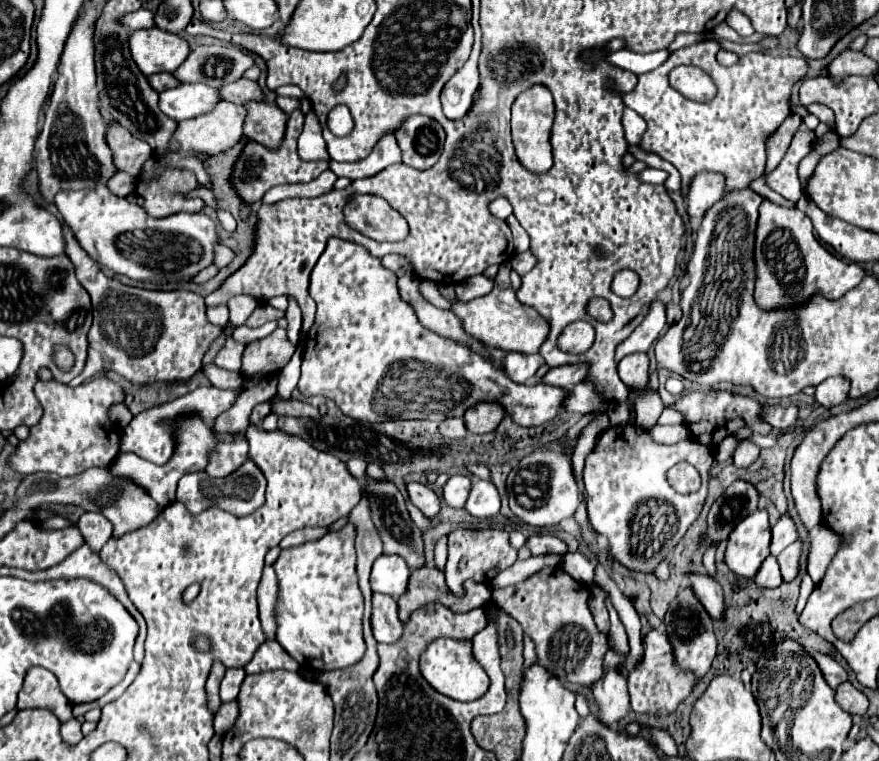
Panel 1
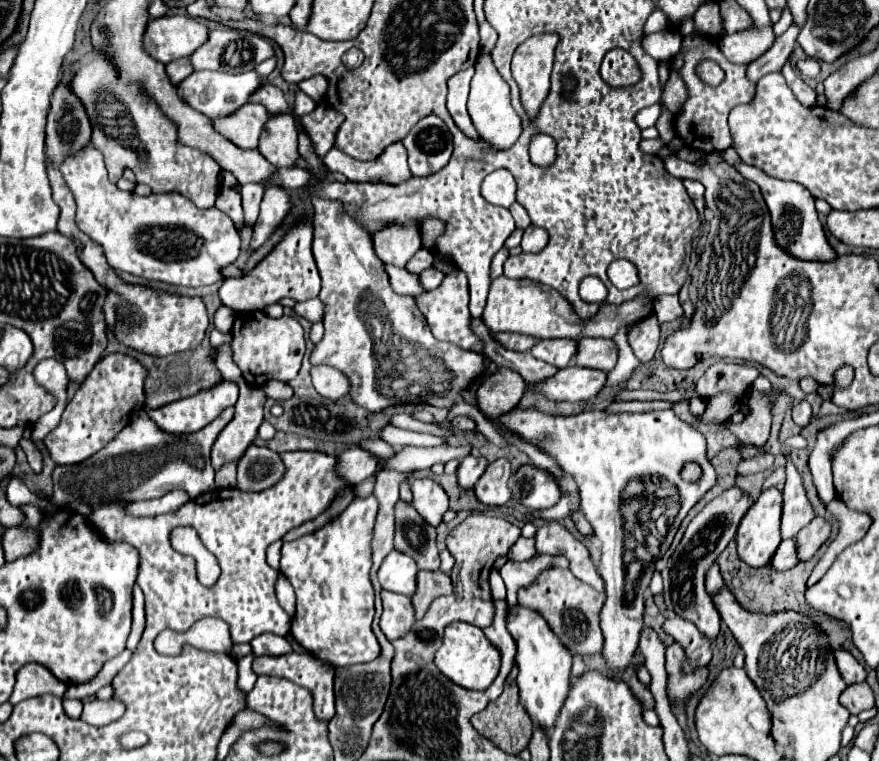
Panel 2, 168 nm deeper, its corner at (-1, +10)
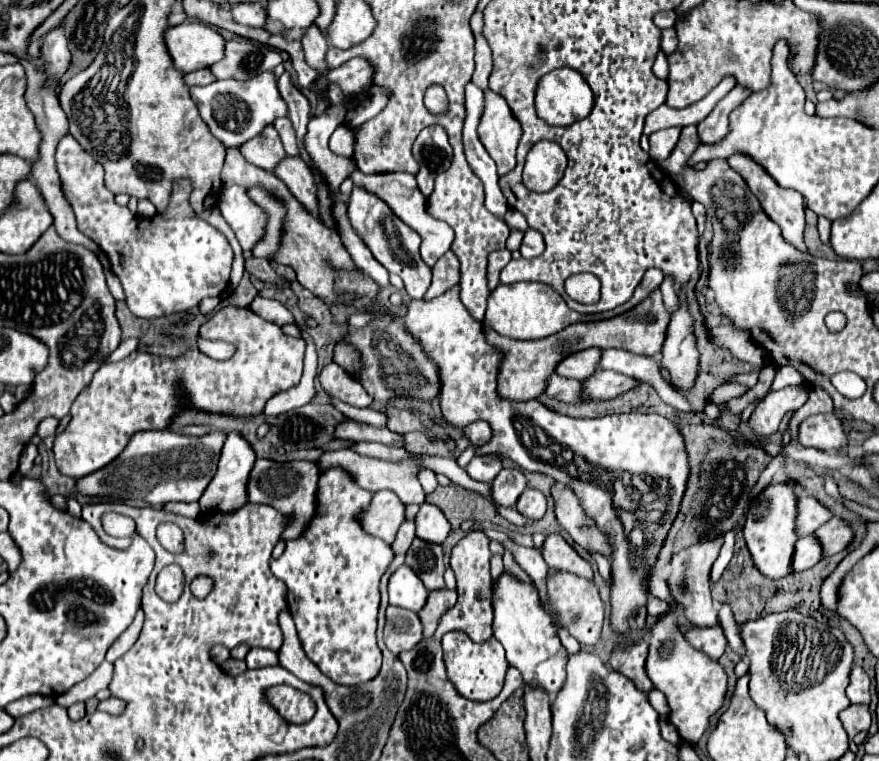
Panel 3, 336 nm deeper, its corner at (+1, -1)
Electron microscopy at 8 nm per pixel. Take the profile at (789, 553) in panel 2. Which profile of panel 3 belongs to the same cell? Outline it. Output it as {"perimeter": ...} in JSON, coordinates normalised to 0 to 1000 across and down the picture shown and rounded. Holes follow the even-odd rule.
{"perimeter":[[[926,704],[910,707],[903,717],[903,731],[901,731],[901,754],[912,752],[917,746],[924,746],[933,736],[933,717]]]}

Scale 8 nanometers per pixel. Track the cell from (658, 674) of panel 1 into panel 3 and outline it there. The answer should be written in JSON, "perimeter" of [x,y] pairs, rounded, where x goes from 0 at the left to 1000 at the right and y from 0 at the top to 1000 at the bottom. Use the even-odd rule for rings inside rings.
{"perimeter":[[[787,823],[785,828],[778,830],[778,838],[785,844],[785,849],[805,859],[812,870],[824,859],[824,852],[828,846],[819,823],[812,823],[812,825],[790,825]]]}

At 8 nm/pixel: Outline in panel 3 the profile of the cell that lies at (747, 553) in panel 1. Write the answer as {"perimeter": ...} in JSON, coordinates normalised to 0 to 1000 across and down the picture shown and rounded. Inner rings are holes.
{"perimeter":[[[878,636],[862,654],[856,657],[846,689],[846,710],[856,739],[871,760],[890,760],[899,754],[899,728],[903,725],[903,641],[899,636]]]}

